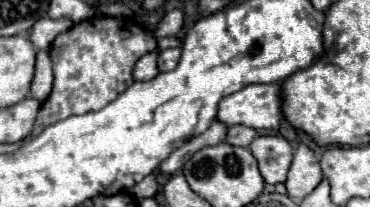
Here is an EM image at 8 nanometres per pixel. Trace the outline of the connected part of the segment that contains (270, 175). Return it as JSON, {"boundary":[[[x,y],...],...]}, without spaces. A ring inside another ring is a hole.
{"boundary":[[[257,136],[251,142],[251,152],[259,162],[265,182],[285,182],[293,160],[293,148],[283,136]]]}

